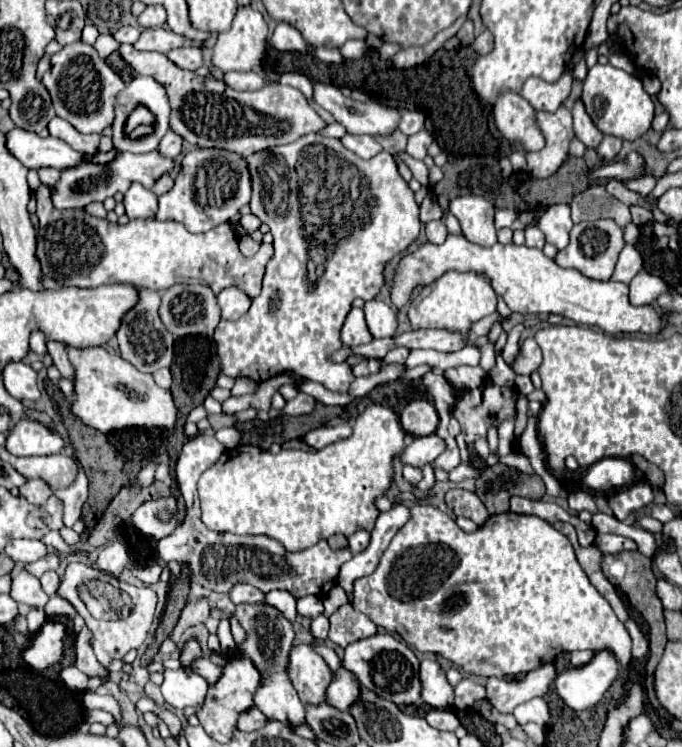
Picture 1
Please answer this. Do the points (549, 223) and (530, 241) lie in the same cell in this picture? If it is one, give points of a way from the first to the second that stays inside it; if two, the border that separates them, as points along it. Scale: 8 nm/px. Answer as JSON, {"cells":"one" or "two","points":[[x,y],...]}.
{"cells":"two","points":[[535,223],[543,232],[543,235],[546,239],[546,243]]}

